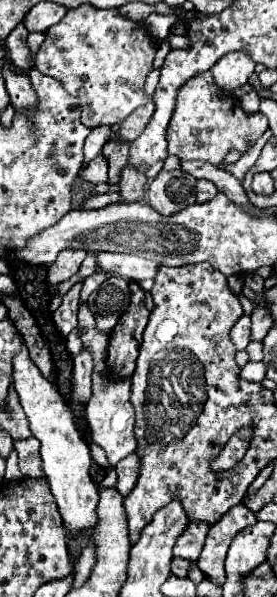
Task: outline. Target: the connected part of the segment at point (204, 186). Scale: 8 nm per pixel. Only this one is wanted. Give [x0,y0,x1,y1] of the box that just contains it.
[196,180,218,202]

